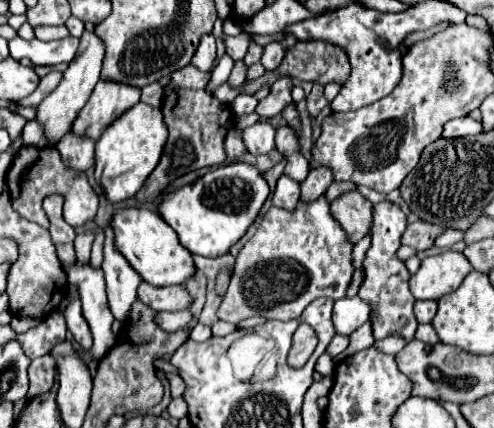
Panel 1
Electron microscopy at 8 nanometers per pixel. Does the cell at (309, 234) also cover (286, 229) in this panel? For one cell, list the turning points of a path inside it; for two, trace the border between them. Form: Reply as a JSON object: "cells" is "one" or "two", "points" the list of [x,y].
{"cells":"one","points":[[299,226]]}

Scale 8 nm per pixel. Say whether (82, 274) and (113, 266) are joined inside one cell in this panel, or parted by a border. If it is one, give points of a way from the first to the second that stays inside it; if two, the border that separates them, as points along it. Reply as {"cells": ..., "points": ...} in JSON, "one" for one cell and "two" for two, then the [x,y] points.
{"cells":"two","points":[[102,266],[105,275],[108,305],[110,306],[110,311],[112,312],[112,315],[114,315],[115,320]]}

